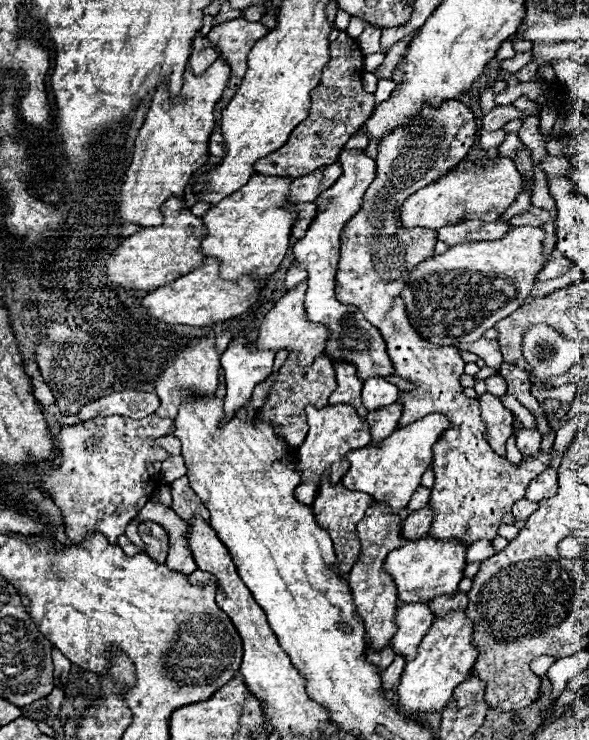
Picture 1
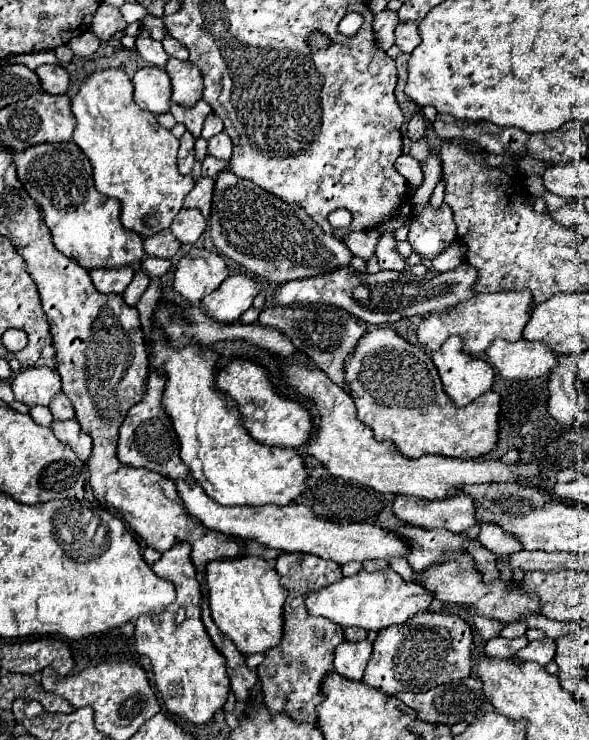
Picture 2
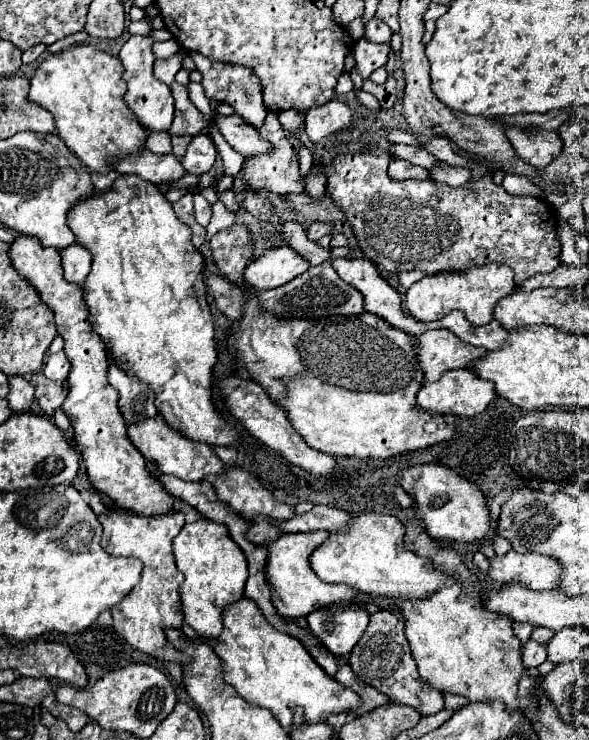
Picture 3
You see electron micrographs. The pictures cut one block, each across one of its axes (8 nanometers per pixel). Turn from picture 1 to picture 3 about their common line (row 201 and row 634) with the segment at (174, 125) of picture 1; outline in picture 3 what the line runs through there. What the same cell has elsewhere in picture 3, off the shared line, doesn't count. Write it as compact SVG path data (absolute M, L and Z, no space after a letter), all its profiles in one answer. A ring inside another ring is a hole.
M114 510L110 516L98 516L100 524L104 526L102 534L102 548L110 556L136 556L144 564L140 584L126 596L120 604L112 608L114 616L114 630L132 646L138 648L154 658L164 662L178 662L180 666L190 664L190 656L178 652L166 638L166 628L180 630L184 624L184 610L180 600L180 584L184 580L182 572L174 564L172 554L172 540L184 526L184 512L170 512L166 516L134 516L130 512Z

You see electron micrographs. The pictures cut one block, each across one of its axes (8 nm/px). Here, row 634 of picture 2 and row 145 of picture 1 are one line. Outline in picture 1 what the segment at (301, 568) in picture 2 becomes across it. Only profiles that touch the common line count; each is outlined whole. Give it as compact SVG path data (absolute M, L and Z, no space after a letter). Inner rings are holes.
M346 32L330 44L330 62L322 72L322 82L310 94L312 108L308 118L294 128L288 142L276 152L260 158L254 164L258 174L278 174L278 176L304 176L322 166L334 164L340 150L348 142L348 138L368 120L374 110L374 96L362 90L362 52L354 38Z

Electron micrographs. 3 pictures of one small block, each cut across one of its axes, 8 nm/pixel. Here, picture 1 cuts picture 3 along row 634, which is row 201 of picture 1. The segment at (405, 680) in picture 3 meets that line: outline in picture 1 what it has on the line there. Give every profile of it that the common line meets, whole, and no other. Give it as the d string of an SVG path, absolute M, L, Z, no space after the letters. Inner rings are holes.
M446 100L446 104L440 104L438 108L422 104L422 112L418 112L418 116L410 126L394 128L394 132L384 136L378 144L376 178L364 194L360 212L356 212L342 230L340 260L336 270L336 298L342 304L354 304L360 308L366 320L382 332L388 354L394 362L394 374L416 386L412 392L402 394L404 410L398 426L412 424L432 412L450 418L450 430L446 430L434 446L432 470L436 474L436 482L432 486L430 506L436 514L430 536L440 540L456 538L470 546L476 540L492 540L498 536L502 516L512 510L516 500L524 498L530 480L552 466L554 452L538 450L536 454L526 456L518 466L512 466L508 460L498 456L488 444L488 436L484 432L486 424L480 418L478 400L462 394L464 388L460 386L460 376L464 374L464 362L458 350L454 346L444 348L424 342L408 324L406 310L398 294L406 284L406 274L434 254L434 244L438 240L434 229L402 228L402 224L398 224L398 212L404 200L418 192L418 188L424 188L458 166L458 162L470 152L476 136L474 114L460 100ZM462 126L464 134L458 134Z

